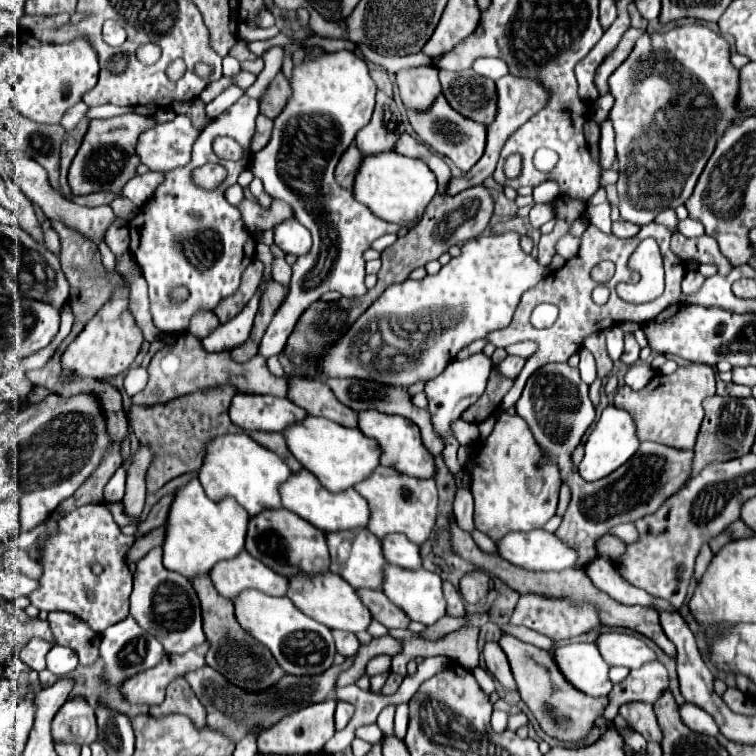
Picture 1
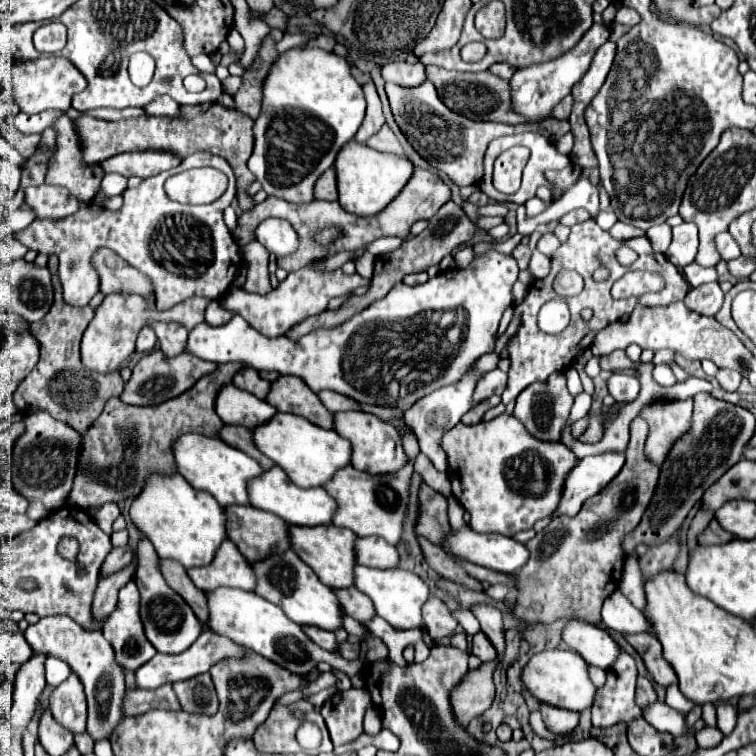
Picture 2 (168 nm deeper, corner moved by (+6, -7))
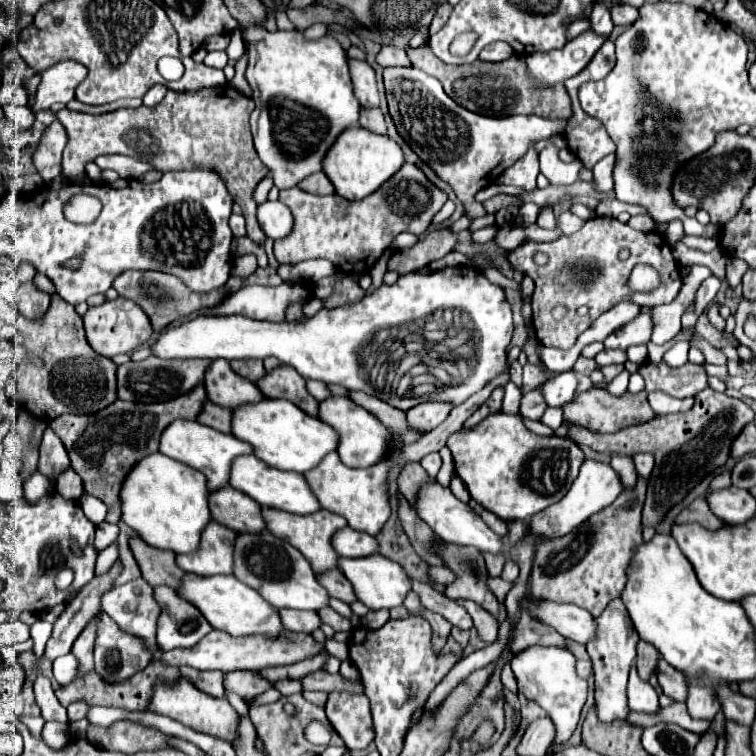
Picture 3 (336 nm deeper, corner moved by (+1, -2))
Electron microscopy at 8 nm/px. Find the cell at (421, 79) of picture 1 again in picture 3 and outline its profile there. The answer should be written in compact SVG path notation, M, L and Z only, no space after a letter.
M382 46L380 52L376 54L376 62L386 68L386 66L410 66L410 60L402 48L396 46Z

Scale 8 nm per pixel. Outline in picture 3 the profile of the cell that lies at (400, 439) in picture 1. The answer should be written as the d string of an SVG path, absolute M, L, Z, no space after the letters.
M344 396L326 398L324 402L318 404L318 418L328 426L332 426L334 430L338 430L340 440L338 440L336 452L346 466L366 468L366 466L374 466L386 456L388 444L390 444L390 432L386 430L386 426L382 426L382 422L378 422L378 418L368 414L368 410L350 402L350 398L344 398Z

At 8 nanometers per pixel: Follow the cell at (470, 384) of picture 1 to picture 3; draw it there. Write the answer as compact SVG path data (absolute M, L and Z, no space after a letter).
M426 402L426 404L418 404L410 408L406 412L406 420L414 432L418 430L418 434L426 434L434 430L436 426L440 426L446 420L446 414L450 414L450 410L452 410L450 404Z

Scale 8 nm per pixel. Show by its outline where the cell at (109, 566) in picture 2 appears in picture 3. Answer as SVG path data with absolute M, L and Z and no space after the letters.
M116 562L116 566L106 576L100 576L100 578L94 578L92 582L88 582L80 590L80 594L66 606L66 610L56 620L52 636L46 644L46 652L44 652L46 658L56 660L58 656L64 656L70 652L74 640L82 632L82 626L86 626L94 618L94 614L98 614L100 596L108 588L112 588L112 582L120 574L120 570L122 570L120 562Z

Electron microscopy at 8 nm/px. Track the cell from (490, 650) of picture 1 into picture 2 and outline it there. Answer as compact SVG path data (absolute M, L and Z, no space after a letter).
M485 633L473 635L471 653L473 653L475 657L479 657L483 663L489 663L489 661L495 661L495 659L497 659L497 651L495 651L495 647L489 643L489 639L485 639Z

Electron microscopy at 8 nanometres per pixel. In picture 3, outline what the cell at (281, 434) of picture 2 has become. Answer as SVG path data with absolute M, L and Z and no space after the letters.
M262 398L262 402L238 406L232 410L232 434L248 442L254 456L278 470L306 472L314 468L330 450L338 446L338 434L322 420L298 410L292 402Z

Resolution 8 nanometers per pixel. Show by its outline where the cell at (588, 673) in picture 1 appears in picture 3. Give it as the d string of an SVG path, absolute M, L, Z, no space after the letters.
M530 646L518 652L512 658L512 670L518 680L518 692L522 692L528 700L538 702L548 712L548 718L552 720L556 728L556 738L550 748L552 752L554 748L568 742L568 738L576 730L578 720L580 720L580 710L586 702L588 682L576 674L576 658L572 656L572 652L566 648L556 648L556 646L552 648Z

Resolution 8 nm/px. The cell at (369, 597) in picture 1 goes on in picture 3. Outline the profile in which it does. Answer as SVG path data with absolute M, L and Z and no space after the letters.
M338 568L326 570L324 574L316 574L316 580L326 588L326 592L328 592L330 596L334 596L334 598L338 598L338 600L342 600L342 602L346 602L346 604L356 602L354 590L352 590L350 582L346 580L346 576L344 576Z

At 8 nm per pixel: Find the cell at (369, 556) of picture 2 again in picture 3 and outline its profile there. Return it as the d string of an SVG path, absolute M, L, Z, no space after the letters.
M348 526L342 530L336 530L332 536L332 548L338 556L346 558L362 558L368 554L374 554L378 550L378 544L374 536L362 534L356 530L350 530Z

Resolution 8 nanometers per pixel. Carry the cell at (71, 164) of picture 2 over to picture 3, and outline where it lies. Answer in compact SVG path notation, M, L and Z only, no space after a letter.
M54 120L44 130L36 152L32 154L32 162L44 182L52 182L60 176L64 146L66 146L66 130L58 120Z

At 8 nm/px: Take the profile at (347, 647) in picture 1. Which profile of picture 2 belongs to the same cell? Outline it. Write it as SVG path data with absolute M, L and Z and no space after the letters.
M305 627L305 631L309 629L309 637L319 645L319 647L325 647L327 651L337 651L339 643L337 643L337 637L335 633L329 633L329 631L323 631L323 629L317 629L317 627Z

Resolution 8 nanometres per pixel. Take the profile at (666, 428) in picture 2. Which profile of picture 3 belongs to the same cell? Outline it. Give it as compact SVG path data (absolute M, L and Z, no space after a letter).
M636 454L632 460L634 460L634 466L636 466L636 472L638 472L638 476L642 476L642 478L648 478L648 476L650 476L650 472L652 472L654 456L652 456L652 454Z

